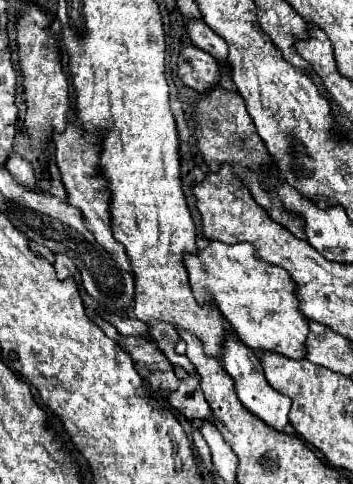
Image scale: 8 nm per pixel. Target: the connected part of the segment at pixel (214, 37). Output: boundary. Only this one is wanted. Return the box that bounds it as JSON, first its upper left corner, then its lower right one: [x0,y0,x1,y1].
[185,21,231,71]

